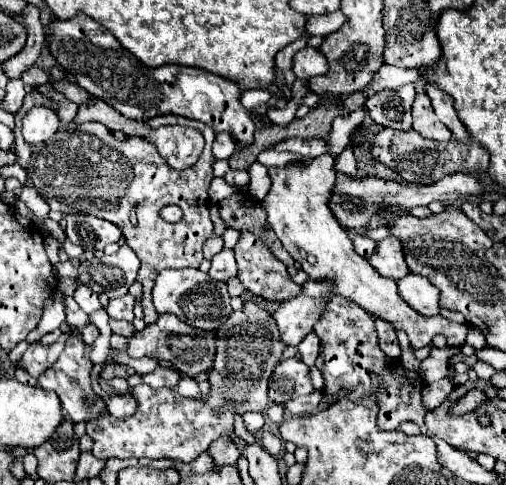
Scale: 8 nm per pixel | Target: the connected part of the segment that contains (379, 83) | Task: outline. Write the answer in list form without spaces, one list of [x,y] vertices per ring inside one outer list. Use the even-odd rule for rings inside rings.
[[[383,65],[379,69],[379,73],[375,73],[373,81],[365,87],[365,91],[367,91],[367,95],[373,95],[381,89],[399,89],[401,85],[417,83],[421,79],[423,79],[423,75],[417,69],[399,69],[399,67]]]

